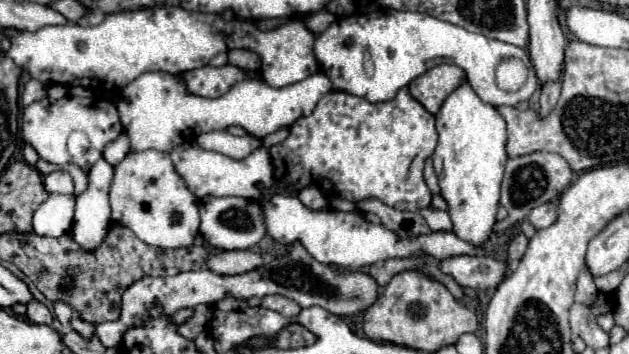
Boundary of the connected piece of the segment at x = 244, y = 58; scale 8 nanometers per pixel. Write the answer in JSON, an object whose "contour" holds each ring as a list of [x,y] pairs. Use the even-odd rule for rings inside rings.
{"contour":[[[232,49],[228,51],[228,63],[236,65],[244,71],[258,71],[260,69],[260,59],[256,53],[246,51],[246,49]]]}

